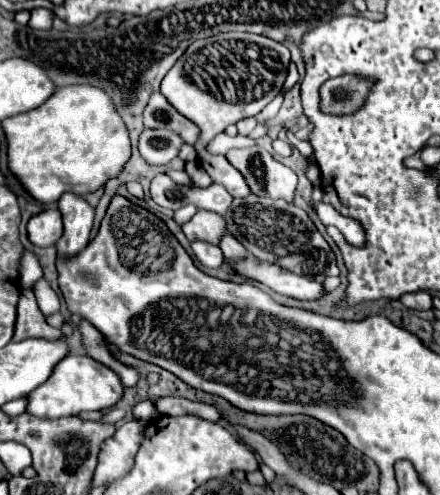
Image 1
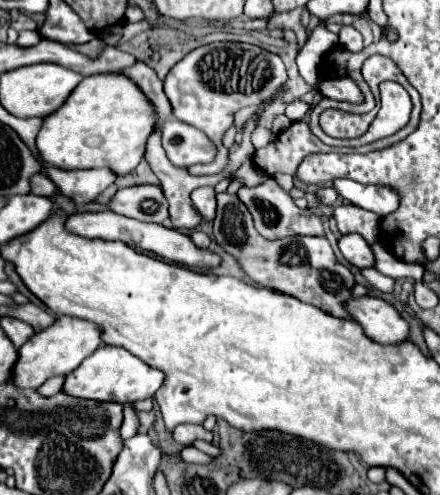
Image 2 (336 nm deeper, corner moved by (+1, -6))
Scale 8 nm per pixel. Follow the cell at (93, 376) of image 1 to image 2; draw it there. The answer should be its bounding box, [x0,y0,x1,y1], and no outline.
[63,346,165,402]

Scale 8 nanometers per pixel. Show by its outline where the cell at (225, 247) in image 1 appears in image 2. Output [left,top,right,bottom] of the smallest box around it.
[191,188,215,220]

